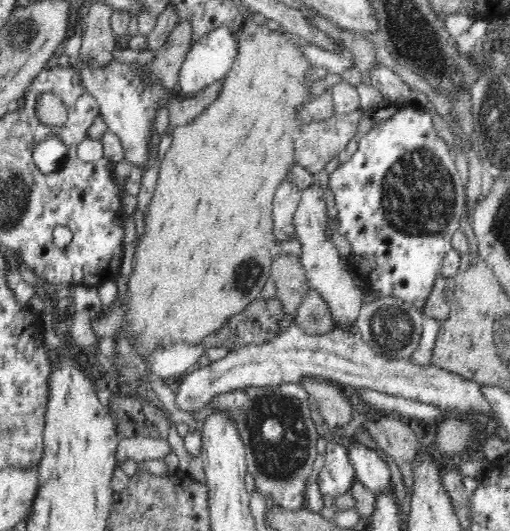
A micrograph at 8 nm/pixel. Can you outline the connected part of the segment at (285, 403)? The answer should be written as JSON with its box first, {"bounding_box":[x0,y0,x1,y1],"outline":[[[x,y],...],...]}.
{"bounding_box":[184,383,318,510],"outline":[[[297,383],[272,386],[249,386],[216,395],[208,404],[190,414],[197,423],[197,431],[184,437],[189,455],[199,455],[202,450],[202,428],[213,409],[226,409],[233,420],[246,451],[247,471],[254,479],[254,488],[266,499],[273,501],[273,507],[281,510],[302,508],[305,481],[313,471],[317,455],[318,434],[309,410],[308,393]]]}

